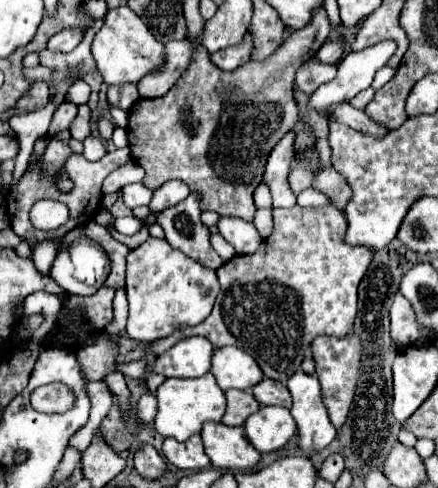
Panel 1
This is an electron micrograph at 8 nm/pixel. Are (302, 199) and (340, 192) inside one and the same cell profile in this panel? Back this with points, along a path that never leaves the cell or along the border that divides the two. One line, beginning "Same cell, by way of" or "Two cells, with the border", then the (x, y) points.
Two cells, with the border (312, 187), (316, 188), (317, 190), (320, 190), (322, 193), (325, 193), (331, 199), (332, 205)

